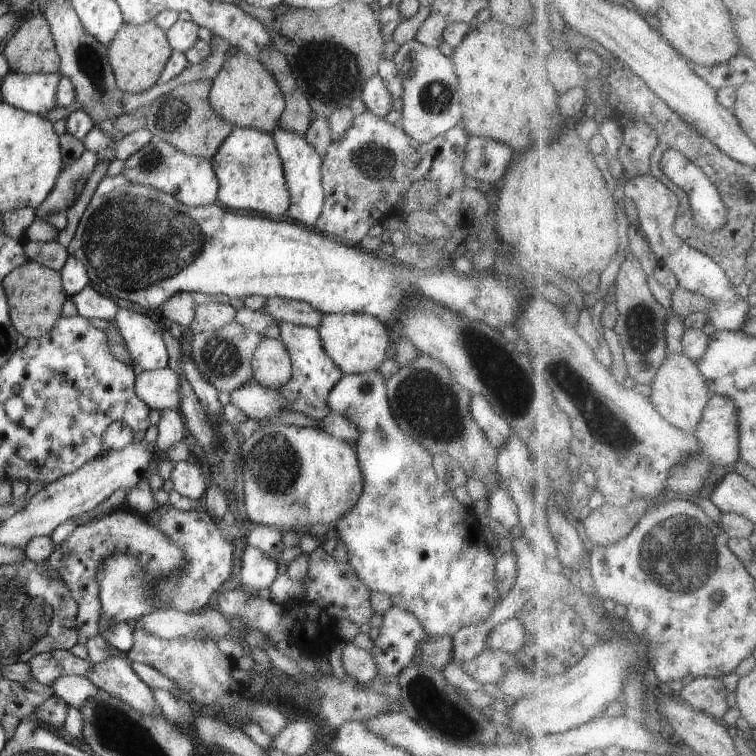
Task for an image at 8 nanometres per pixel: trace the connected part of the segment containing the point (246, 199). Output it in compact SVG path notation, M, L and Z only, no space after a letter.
M234 127L211 158L218 179L218 203L230 210L248 210L273 219L286 216L290 208L290 192L274 137L256 129Z

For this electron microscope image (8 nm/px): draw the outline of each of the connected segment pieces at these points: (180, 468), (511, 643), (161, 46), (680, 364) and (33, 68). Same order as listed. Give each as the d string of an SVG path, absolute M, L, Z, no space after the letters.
M195 459L175 463L176 465L170 476L174 485L173 490L190 500L202 502L208 482L206 482L206 478L202 473L200 463Z
M512 618L494 628L492 633L489 633L486 647L514 655L522 649L525 639L524 626L516 618Z
M154 20L140 26L124 23L112 42L108 44L108 62L114 72L118 88L124 93L132 94L152 88L158 82L173 51L166 31L160 28Z
M668 352L668 358L660 368L652 388L651 399L656 403L660 414L663 414L664 418L670 420L674 426L694 435L700 422L704 420L704 412L714 395L698 363L686 352Z
M41 14L18 26L14 35L8 38L3 54L8 60L11 72L22 74L59 72L60 57L50 25Z

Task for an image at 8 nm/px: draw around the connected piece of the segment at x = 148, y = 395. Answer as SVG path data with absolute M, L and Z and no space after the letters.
M170 367L141 371L135 376L136 394L149 410L177 408L179 406L180 378Z

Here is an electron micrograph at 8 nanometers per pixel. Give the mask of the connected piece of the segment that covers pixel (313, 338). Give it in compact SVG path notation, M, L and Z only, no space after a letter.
M279 322L277 325L280 328L280 338L290 355L292 367L290 380L279 389L280 394L286 400L286 410L300 412L305 416L320 421L324 416L330 414L328 393L342 378L343 372L324 352L317 328L285 322Z

